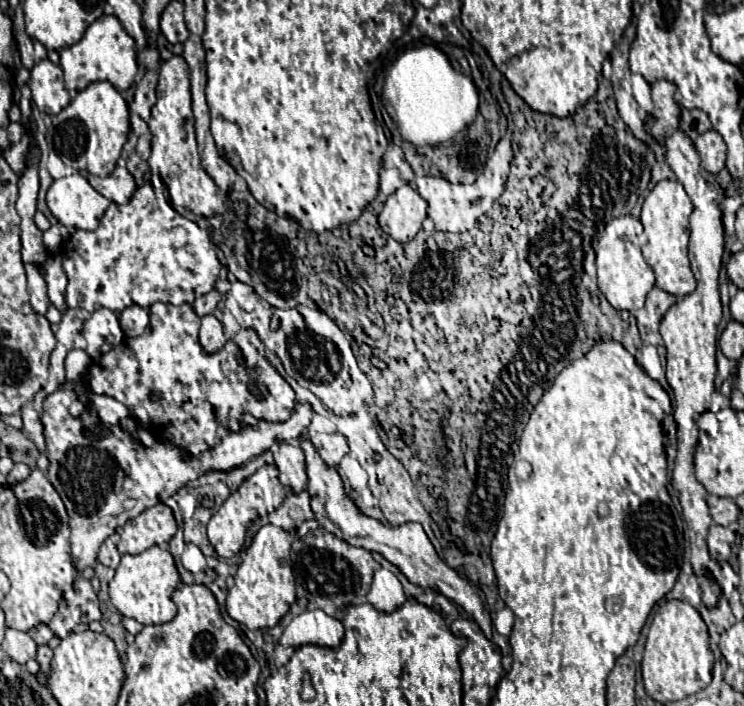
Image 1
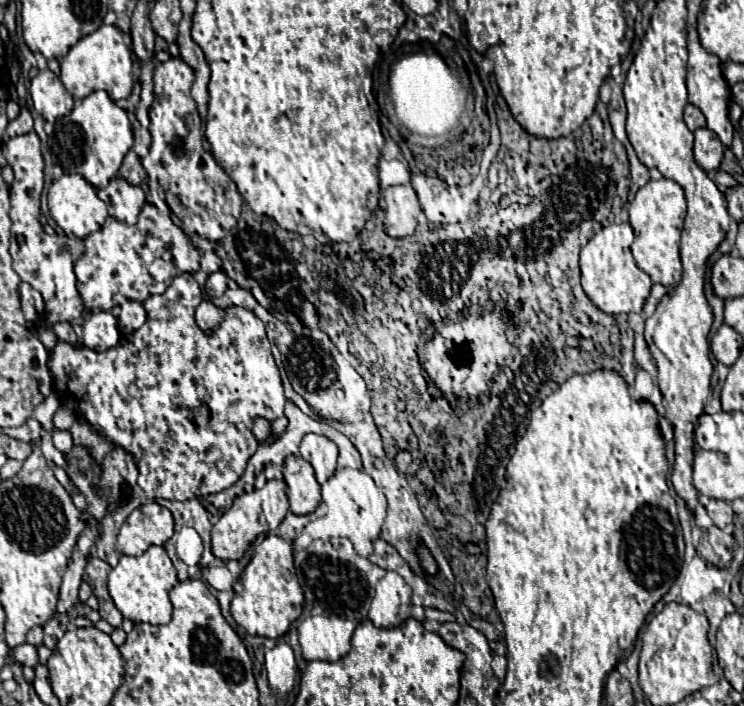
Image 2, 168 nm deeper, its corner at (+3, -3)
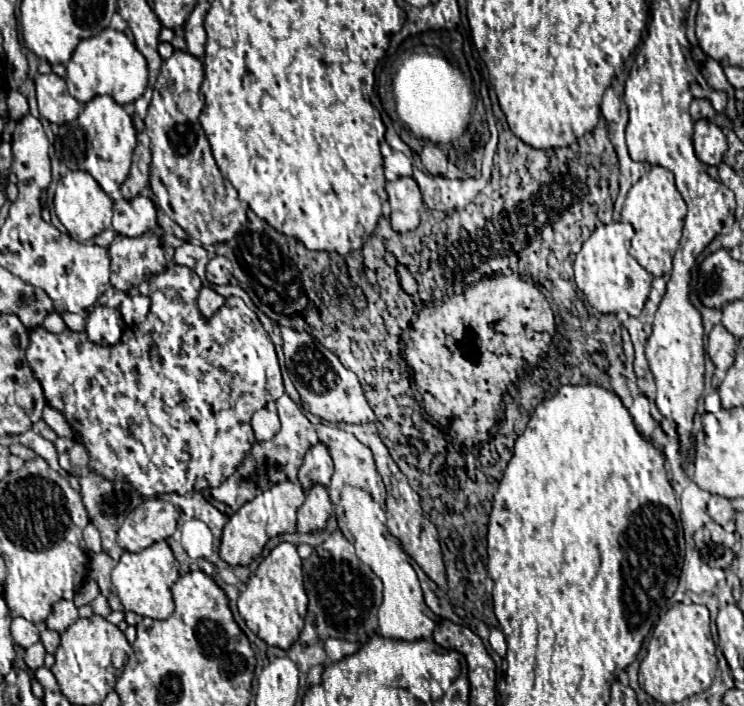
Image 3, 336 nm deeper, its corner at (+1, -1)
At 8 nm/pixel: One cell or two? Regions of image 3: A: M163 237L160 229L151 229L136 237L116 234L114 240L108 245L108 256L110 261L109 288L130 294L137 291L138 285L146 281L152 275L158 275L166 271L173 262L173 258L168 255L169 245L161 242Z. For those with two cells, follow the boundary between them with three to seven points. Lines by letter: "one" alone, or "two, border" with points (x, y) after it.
A: one

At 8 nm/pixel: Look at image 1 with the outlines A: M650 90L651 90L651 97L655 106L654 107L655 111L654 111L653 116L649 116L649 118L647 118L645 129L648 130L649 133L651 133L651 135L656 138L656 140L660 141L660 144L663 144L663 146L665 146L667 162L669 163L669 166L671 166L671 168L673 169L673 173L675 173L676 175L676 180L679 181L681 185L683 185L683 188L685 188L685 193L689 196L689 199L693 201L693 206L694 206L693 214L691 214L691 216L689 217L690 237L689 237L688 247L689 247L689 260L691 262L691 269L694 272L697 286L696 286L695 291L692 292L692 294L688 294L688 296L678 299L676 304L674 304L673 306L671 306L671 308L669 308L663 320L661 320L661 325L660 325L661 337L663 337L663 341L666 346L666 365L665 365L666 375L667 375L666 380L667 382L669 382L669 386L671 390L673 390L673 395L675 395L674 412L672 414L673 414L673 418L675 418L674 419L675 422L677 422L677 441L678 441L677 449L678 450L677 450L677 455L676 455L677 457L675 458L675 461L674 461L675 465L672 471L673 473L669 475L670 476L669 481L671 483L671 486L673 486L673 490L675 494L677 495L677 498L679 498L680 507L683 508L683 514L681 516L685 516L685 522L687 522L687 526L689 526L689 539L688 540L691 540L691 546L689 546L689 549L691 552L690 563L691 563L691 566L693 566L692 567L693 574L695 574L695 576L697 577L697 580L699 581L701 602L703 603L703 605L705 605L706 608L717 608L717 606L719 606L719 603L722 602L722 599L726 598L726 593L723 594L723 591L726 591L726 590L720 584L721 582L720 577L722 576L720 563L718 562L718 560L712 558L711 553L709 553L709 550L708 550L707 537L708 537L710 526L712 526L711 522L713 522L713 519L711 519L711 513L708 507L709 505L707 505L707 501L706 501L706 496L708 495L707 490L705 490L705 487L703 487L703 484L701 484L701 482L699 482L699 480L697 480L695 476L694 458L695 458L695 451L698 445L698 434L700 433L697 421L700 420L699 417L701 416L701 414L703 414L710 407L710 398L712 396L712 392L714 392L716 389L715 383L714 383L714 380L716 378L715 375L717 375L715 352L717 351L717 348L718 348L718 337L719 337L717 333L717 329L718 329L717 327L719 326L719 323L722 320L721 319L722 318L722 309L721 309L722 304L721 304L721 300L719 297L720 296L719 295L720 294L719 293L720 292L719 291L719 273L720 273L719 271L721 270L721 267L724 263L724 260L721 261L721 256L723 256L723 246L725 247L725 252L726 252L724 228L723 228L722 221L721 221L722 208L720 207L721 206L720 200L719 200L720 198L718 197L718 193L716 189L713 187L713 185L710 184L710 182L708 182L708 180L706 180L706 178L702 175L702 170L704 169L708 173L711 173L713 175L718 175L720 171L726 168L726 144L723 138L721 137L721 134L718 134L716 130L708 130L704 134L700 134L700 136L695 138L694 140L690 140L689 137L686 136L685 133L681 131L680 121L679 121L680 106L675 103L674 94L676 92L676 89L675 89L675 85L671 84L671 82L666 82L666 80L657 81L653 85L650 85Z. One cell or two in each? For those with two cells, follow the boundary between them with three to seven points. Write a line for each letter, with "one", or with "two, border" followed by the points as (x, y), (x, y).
A: two, border (692, 140), (694, 150), (698, 154), (699, 165), (702, 169)

